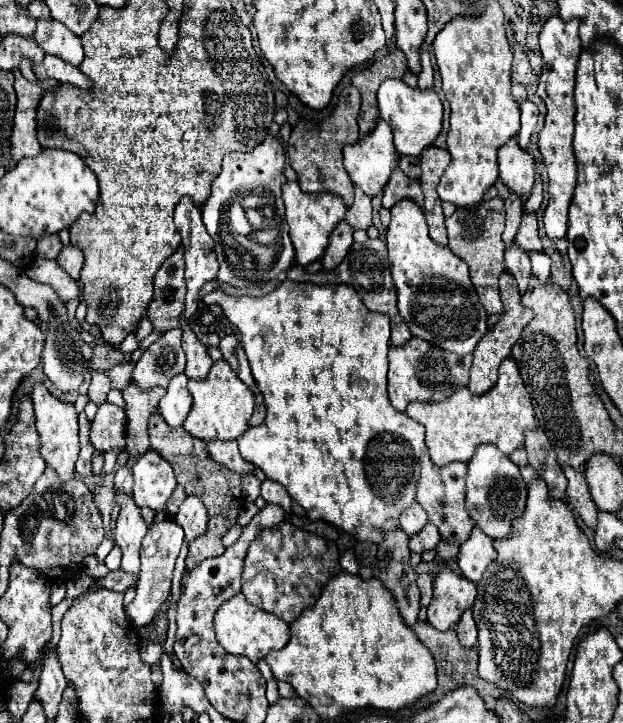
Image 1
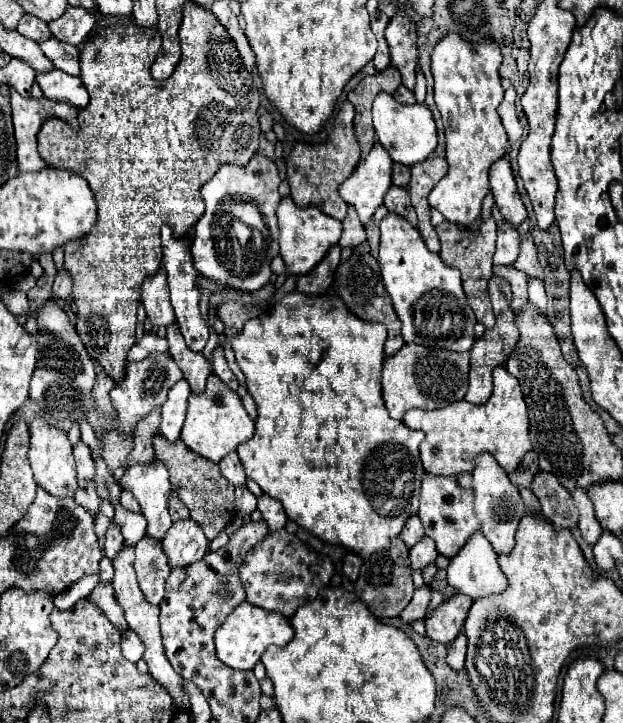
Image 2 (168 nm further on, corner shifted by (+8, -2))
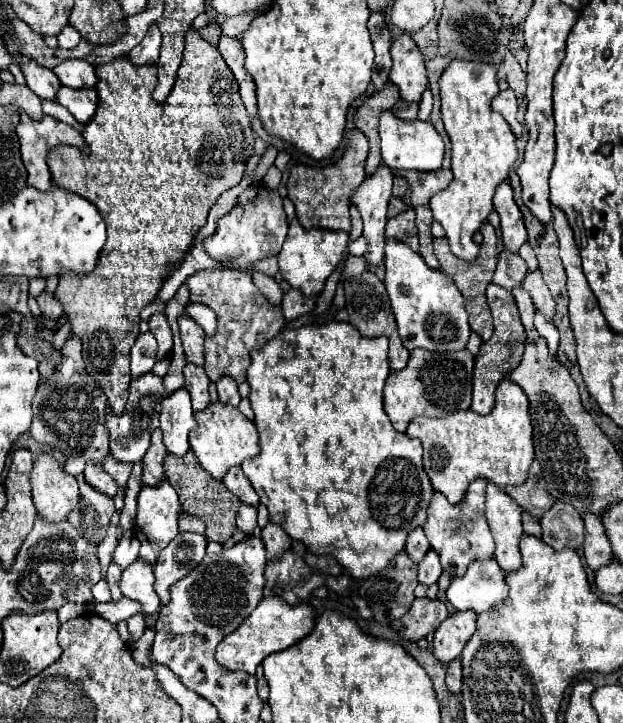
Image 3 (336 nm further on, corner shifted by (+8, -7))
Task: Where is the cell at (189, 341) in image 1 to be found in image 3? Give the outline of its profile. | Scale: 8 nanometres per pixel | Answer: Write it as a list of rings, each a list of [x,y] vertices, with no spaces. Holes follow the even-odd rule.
[[[186,363],[184,367],[184,377],[186,377],[186,389],[192,397],[192,405],[194,405],[194,411],[202,411],[208,403],[210,403],[210,395],[208,395],[208,385],[210,385],[210,379],[204,371],[204,367],[200,365],[192,365],[192,363]]]

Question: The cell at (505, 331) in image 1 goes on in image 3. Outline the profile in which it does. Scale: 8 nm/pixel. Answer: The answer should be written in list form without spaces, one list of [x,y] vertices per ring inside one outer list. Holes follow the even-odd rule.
[[[490,283],[486,289],[488,297],[488,307],[494,317],[494,333],[488,341],[480,345],[480,353],[476,355],[476,365],[474,365],[474,391],[472,391],[472,411],[478,415],[488,415],[490,409],[494,407],[494,391],[496,385],[520,363],[522,353],[524,353],[524,343],[526,343],[526,333],[520,323],[518,307],[514,303],[512,293],[508,289]]]

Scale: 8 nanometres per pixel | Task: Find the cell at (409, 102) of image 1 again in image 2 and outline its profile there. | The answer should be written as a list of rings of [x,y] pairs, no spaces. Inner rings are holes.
[[[382,92],[374,100],[372,114],[374,114],[374,130],[378,136],[378,142],[384,146],[384,150],[390,154],[394,162],[412,166],[416,162],[426,160],[436,150],[436,144],[438,144],[436,124],[426,104],[414,104],[414,106],[398,104],[390,94]]]

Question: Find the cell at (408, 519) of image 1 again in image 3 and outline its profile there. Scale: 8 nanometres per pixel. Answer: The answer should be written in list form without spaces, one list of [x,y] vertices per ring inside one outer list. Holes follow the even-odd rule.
[[[418,527],[416,531],[412,531],[412,533],[408,535],[408,541],[406,541],[406,553],[410,555],[410,559],[412,559],[414,563],[418,563],[418,561],[424,557],[424,553],[426,553],[428,549],[430,549],[430,543],[426,541],[422,527]]]

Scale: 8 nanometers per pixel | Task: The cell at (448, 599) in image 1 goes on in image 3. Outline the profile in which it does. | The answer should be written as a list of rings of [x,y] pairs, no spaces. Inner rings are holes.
[[[470,609],[464,613],[452,613],[446,617],[434,633],[432,649],[440,663],[450,663],[452,659],[460,657],[466,641],[476,631],[476,613]]]

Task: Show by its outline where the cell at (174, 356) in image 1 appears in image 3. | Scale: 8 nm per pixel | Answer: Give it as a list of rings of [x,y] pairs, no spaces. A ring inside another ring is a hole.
[[[146,373],[140,377],[134,377],[130,383],[130,397],[126,403],[126,409],[122,415],[108,413],[106,427],[110,433],[110,453],[118,461],[130,461],[136,463],[144,457],[144,453],[150,447],[150,435],[154,429],[158,429],[158,417],[160,417],[160,405],[164,399],[164,377],[158,377],[156,373]]]

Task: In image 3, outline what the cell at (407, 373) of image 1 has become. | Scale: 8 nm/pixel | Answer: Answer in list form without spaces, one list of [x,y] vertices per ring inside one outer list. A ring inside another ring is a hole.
[[[424,349],[410,351],[408,365],[400,371],[392,371],[384,387],[384,409],[392,421],[392,427],[400,433],[416,415],[446,417],[460,409],[470,409],[472,397],[472,367],[474,355],[468,349],[458,353],[430,353]]]

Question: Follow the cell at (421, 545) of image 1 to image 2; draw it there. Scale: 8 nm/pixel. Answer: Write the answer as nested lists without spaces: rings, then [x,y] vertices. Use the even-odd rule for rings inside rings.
[[[424,536],[414,548],[410,548],[410,560],[412,560],[412,568],[422,572],[428,564],[432,564],[438,556],[438,550],[436,550],[436,544]]]

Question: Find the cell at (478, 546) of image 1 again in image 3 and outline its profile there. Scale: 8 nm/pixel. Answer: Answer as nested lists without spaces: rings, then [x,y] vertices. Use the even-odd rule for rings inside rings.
[[[494,557],[472,561],[464,575],[452,577],[446,597],[458,611],[474,609],[476,613],[484,613],[508,597],[504,571]]]

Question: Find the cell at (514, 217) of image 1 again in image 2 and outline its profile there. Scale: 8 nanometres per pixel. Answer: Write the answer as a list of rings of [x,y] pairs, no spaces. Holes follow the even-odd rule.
[[[502,222],[498,226],[494,264],[514,264],[518,258],[518,252],[520,252],[518,232],[508,222]]]

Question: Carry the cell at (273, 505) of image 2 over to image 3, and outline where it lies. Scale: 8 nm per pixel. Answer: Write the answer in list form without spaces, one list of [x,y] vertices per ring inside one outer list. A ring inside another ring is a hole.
[[[268,521],[266,527],[262,527],[262,541],[266,545],[268,559],[284,553],[292,543],[288,533],[284,533],[284,529],[280,529],[280,525],[276,525],[274,521]]]

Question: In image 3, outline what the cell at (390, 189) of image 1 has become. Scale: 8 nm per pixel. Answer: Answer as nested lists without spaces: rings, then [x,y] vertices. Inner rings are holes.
[[[408,207],[404,213],[388,219],[386,235],[392,239],[398,239],[398,241],[404,241],[414,251],[418,251],[418,233],[416,233],[416,225],[414,225],[414,209]]]

